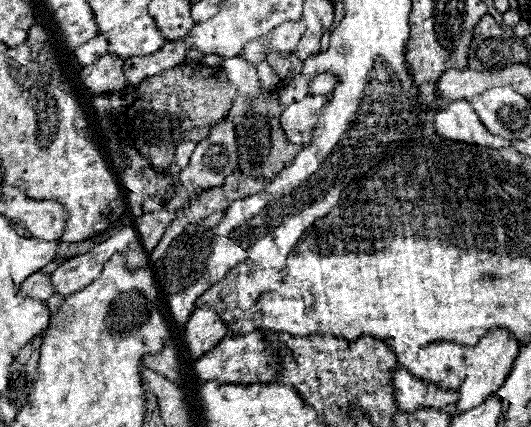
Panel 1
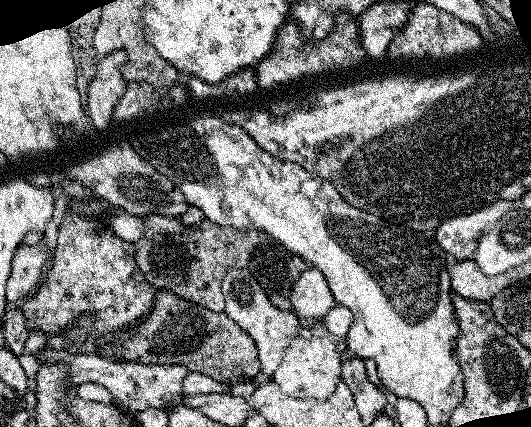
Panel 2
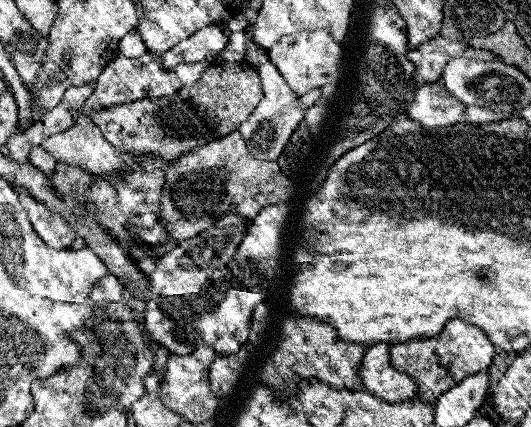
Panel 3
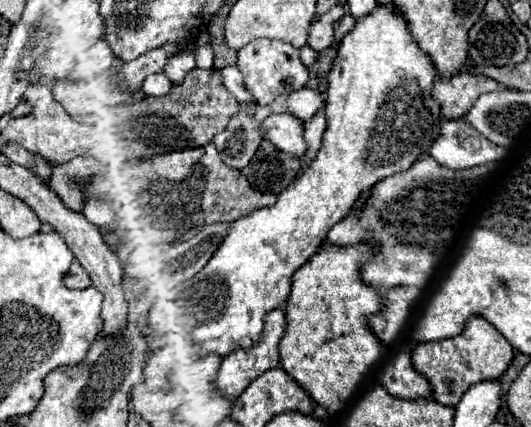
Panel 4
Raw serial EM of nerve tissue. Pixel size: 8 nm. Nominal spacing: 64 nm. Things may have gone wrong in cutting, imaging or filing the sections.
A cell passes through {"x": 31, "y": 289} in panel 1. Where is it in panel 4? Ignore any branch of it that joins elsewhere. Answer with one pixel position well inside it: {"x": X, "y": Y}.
{"x": 76, "y": 277}

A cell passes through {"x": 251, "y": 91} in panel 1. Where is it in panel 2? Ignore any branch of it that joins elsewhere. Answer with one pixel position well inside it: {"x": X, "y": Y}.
{"x": 270, "y": 329}

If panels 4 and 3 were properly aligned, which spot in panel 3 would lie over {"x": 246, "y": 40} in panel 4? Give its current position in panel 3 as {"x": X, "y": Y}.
{"x": 281, "y": 34}

